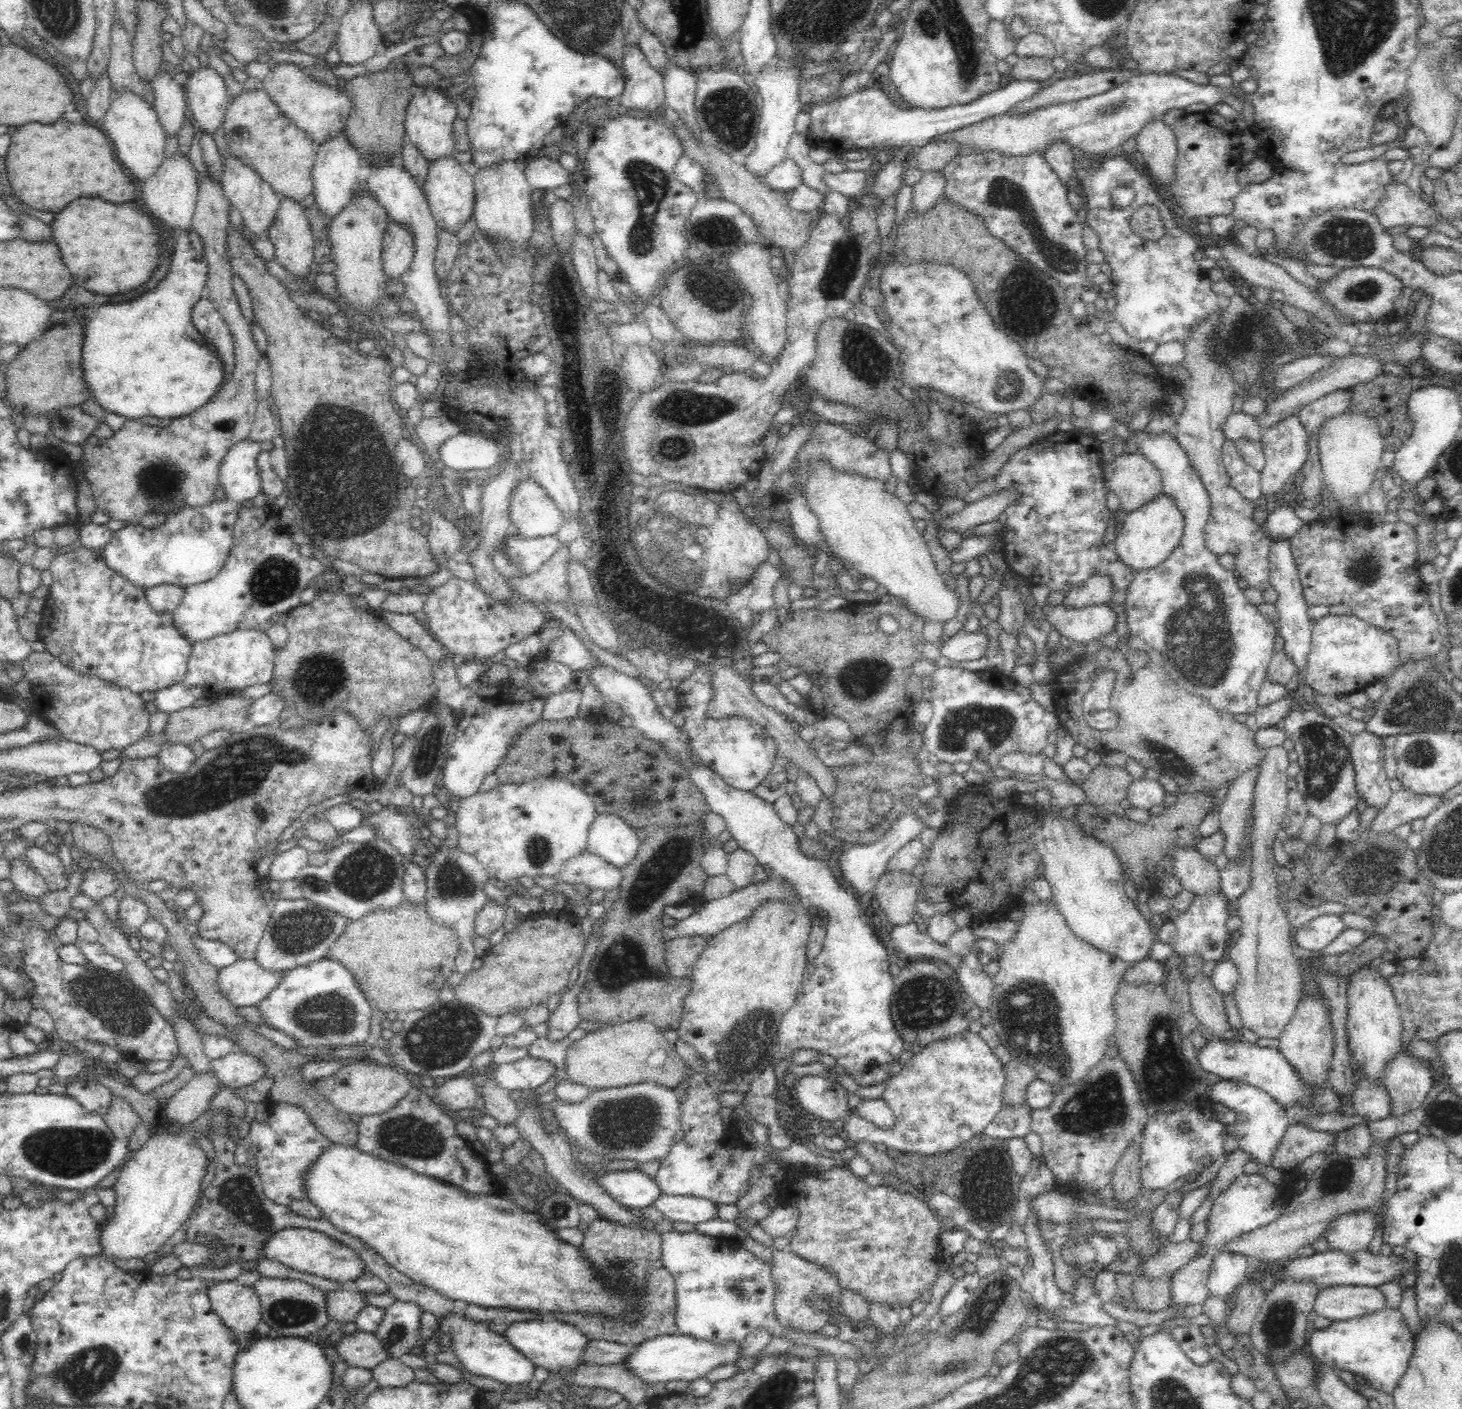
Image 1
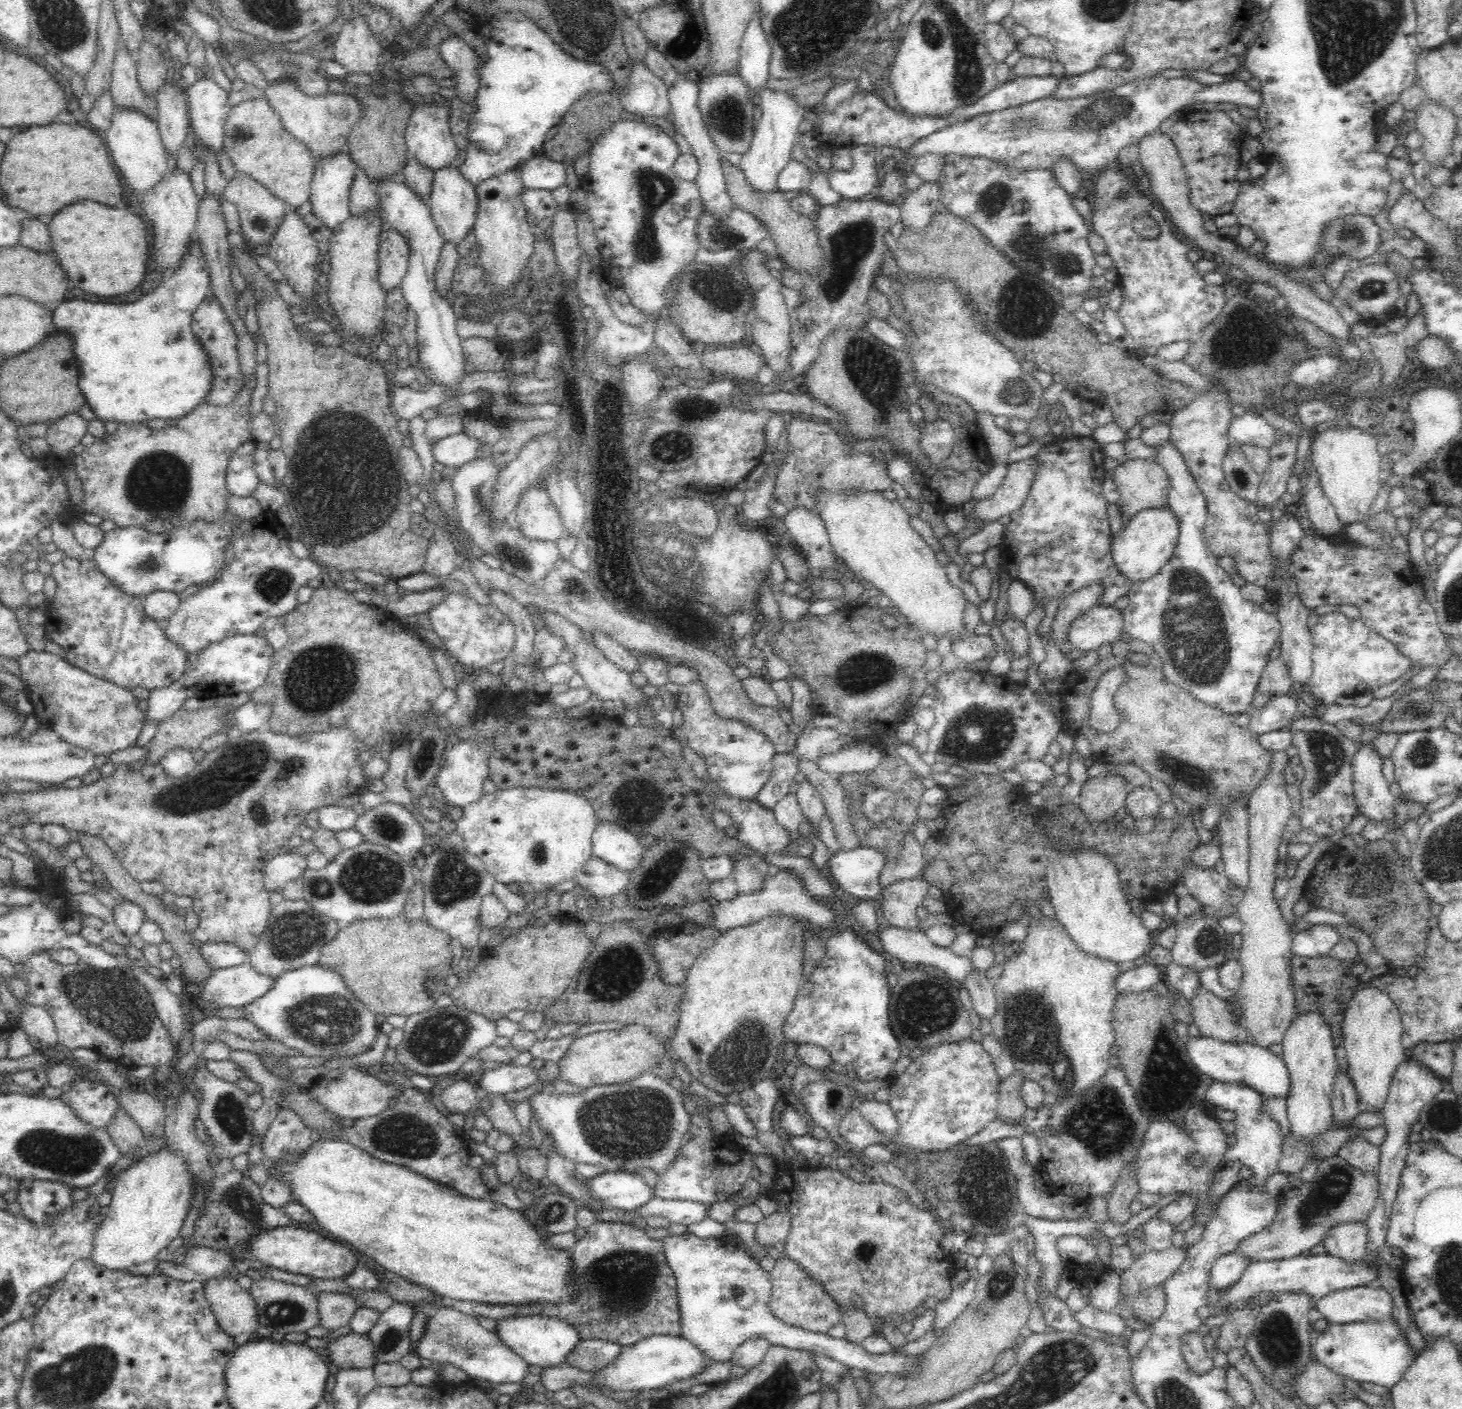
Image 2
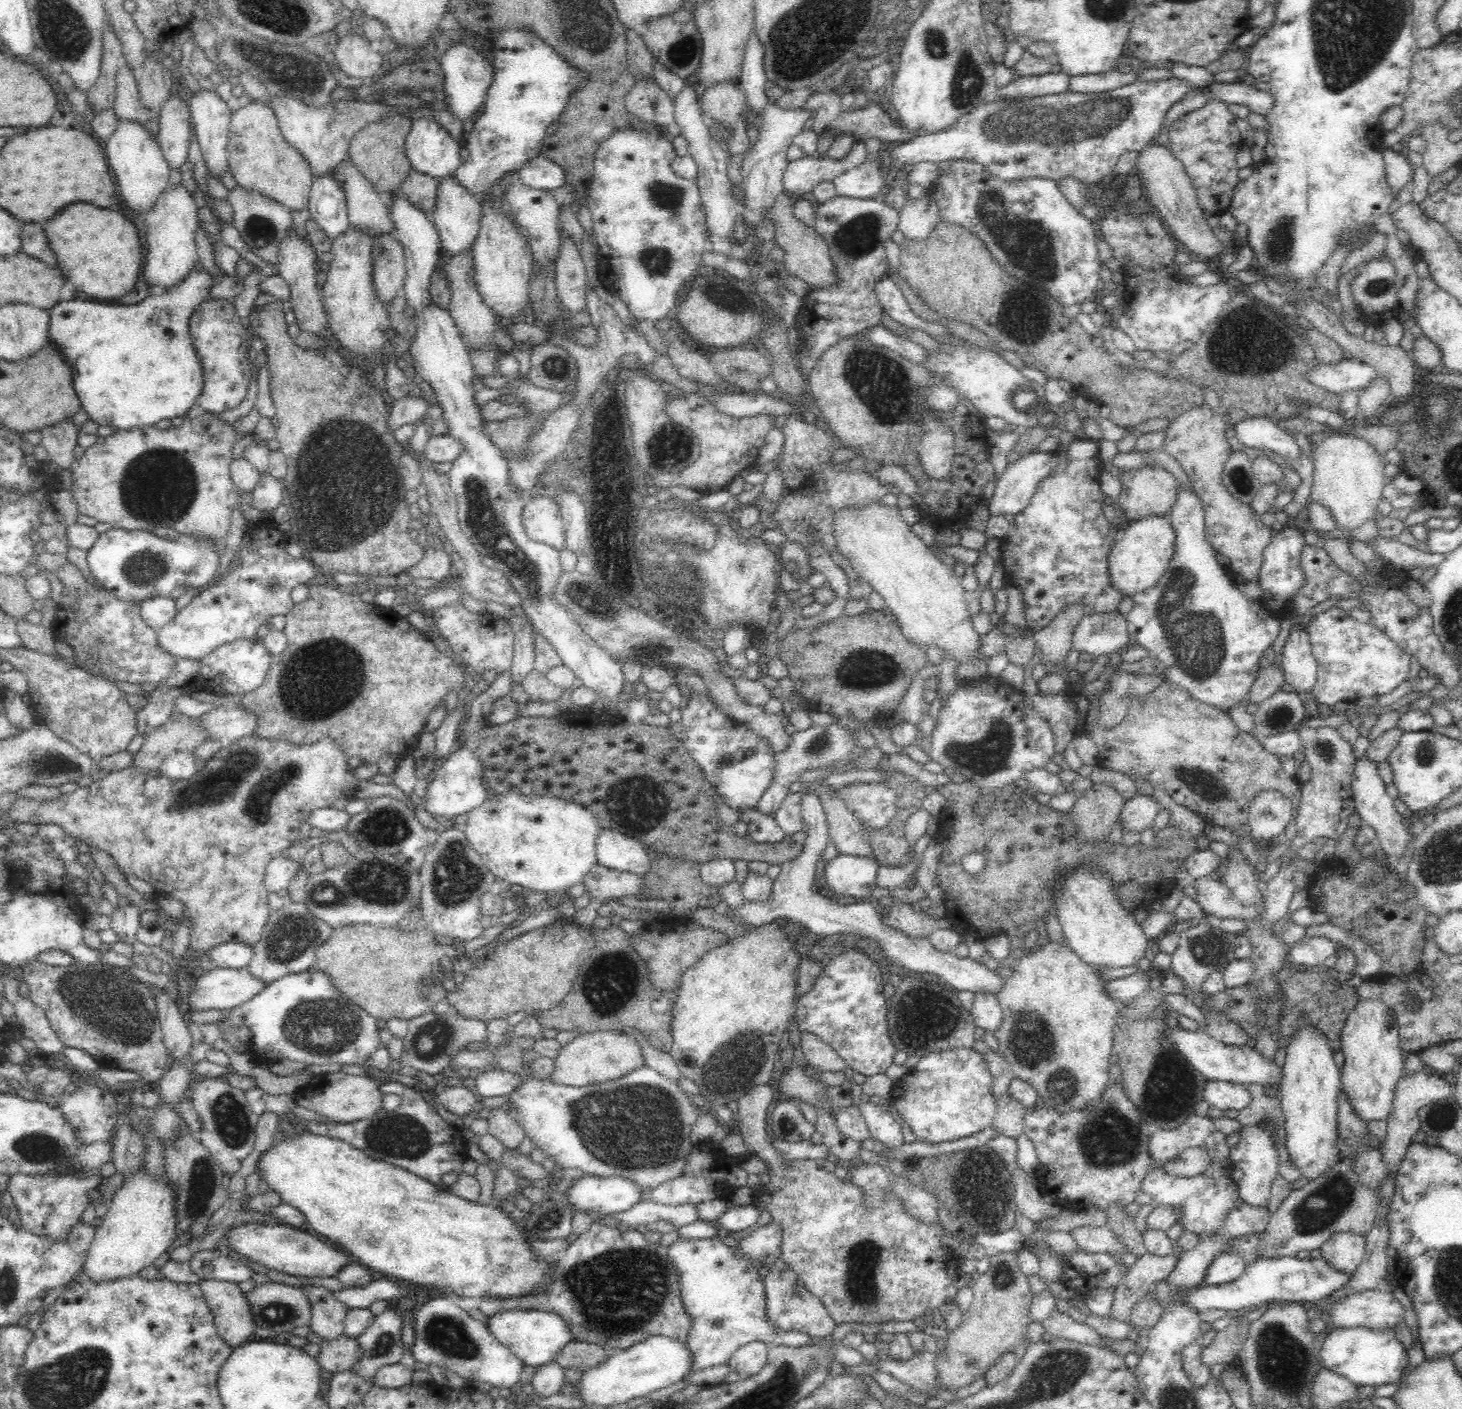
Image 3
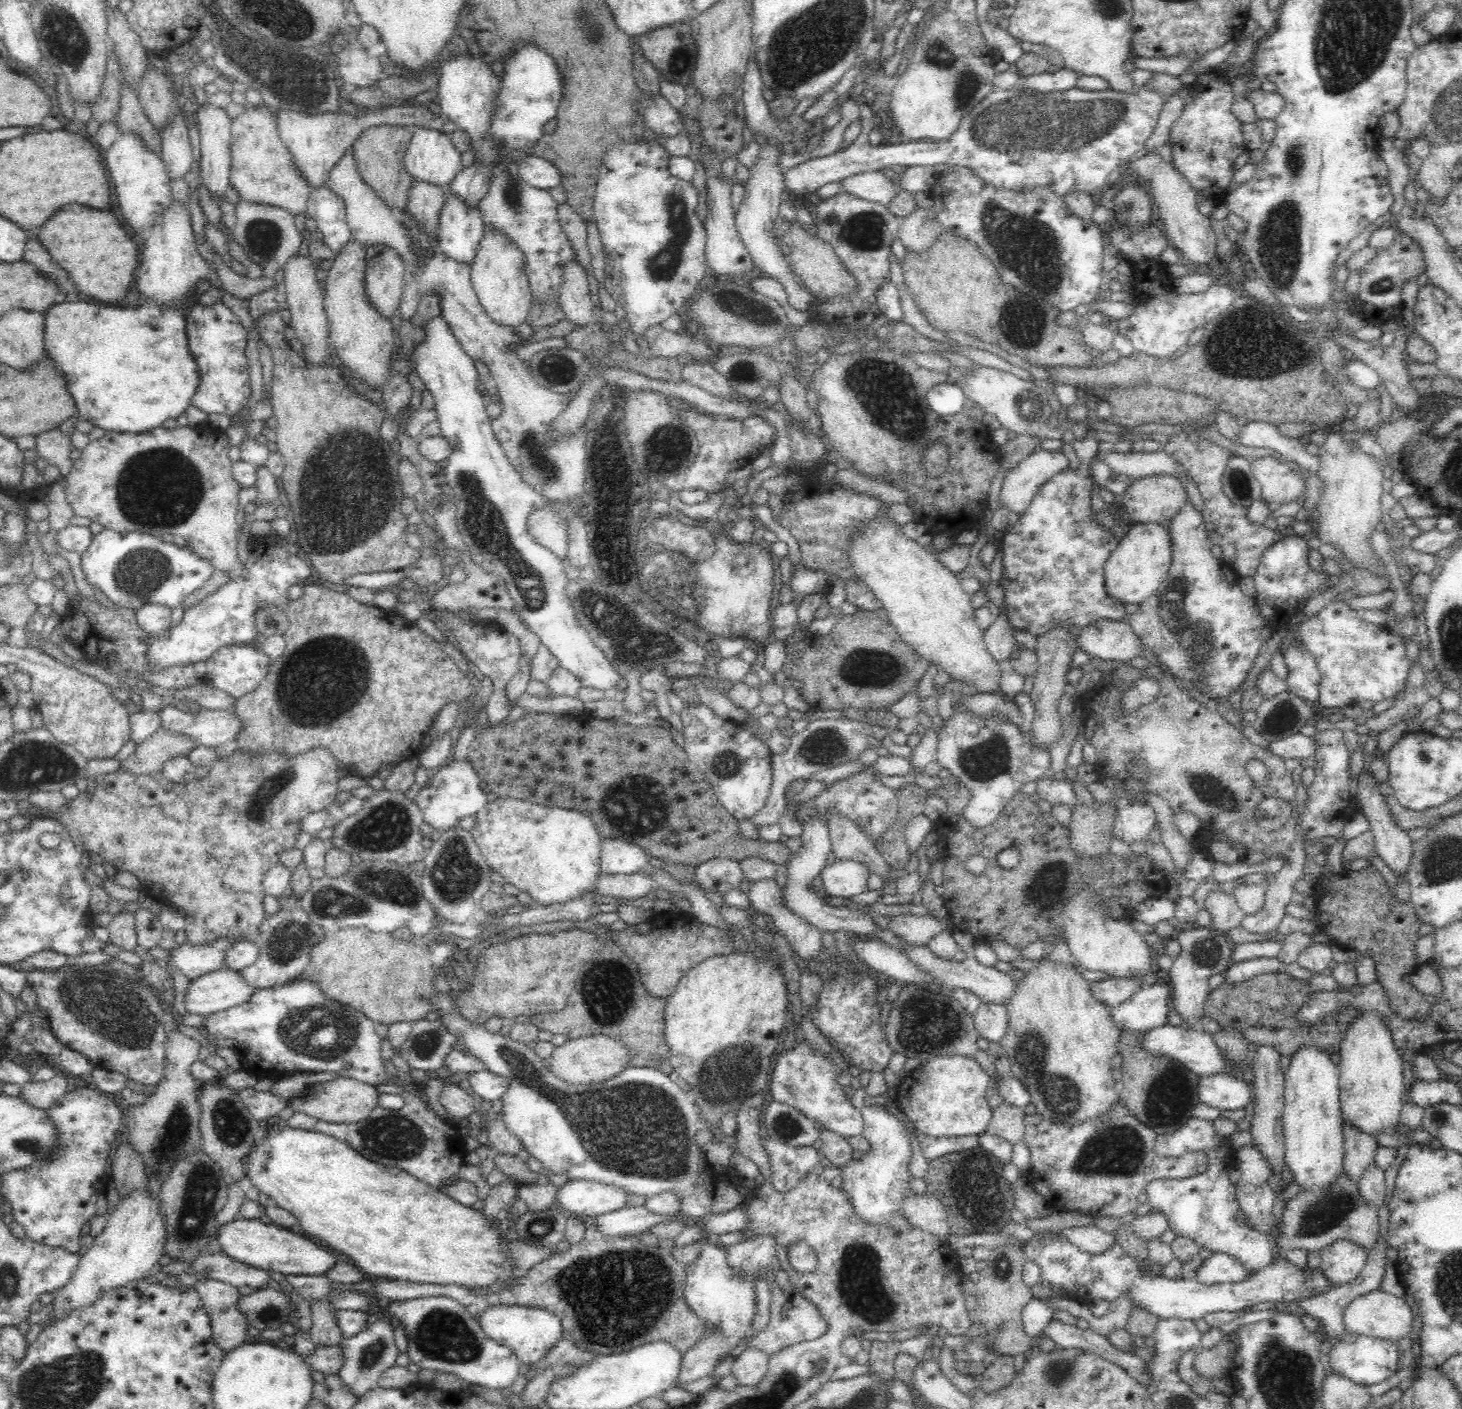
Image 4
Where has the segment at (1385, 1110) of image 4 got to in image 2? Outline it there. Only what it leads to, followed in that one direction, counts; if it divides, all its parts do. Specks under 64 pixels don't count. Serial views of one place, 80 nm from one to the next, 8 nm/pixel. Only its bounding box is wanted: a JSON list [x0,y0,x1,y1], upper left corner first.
[1341,984,1405,1113]

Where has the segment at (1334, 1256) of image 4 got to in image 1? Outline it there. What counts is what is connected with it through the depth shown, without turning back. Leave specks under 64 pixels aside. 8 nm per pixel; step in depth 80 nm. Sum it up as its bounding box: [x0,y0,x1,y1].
[1323,1209,1374,1254]

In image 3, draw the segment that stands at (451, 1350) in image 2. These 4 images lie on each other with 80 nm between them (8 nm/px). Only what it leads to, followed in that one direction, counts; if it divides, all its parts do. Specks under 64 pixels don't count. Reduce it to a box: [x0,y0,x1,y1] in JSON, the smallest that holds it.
[412,1294,525,1391]

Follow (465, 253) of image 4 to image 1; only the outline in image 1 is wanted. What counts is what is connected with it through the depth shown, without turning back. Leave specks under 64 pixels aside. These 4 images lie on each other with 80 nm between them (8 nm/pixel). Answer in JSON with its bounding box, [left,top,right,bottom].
[423,157,475,233]

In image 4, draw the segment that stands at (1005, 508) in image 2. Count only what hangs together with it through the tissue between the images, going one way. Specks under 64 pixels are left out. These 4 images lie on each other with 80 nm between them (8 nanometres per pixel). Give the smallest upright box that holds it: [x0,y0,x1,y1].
[1000,449,1069,514]

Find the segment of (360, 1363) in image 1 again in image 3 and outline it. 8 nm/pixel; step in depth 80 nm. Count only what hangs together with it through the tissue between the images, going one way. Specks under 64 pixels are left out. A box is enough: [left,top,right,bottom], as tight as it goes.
[314,1335,361,1375]

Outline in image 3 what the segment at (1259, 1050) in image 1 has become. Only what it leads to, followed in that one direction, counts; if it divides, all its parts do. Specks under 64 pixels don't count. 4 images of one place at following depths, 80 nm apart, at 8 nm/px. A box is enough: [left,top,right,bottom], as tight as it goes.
[1166,1026,1283,1084]

